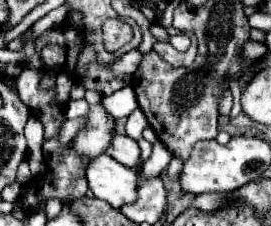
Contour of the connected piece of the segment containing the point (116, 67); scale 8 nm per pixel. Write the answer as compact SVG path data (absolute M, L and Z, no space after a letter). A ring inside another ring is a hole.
M134 49L134 51L126 53L120 61L116 61L114 65L110 65L110 69L114 71L114 75L122 75L122 73L134 75L134 71L138 71L138 67L140 67L142 57L144 57L144 53L140 53L138 49Z

